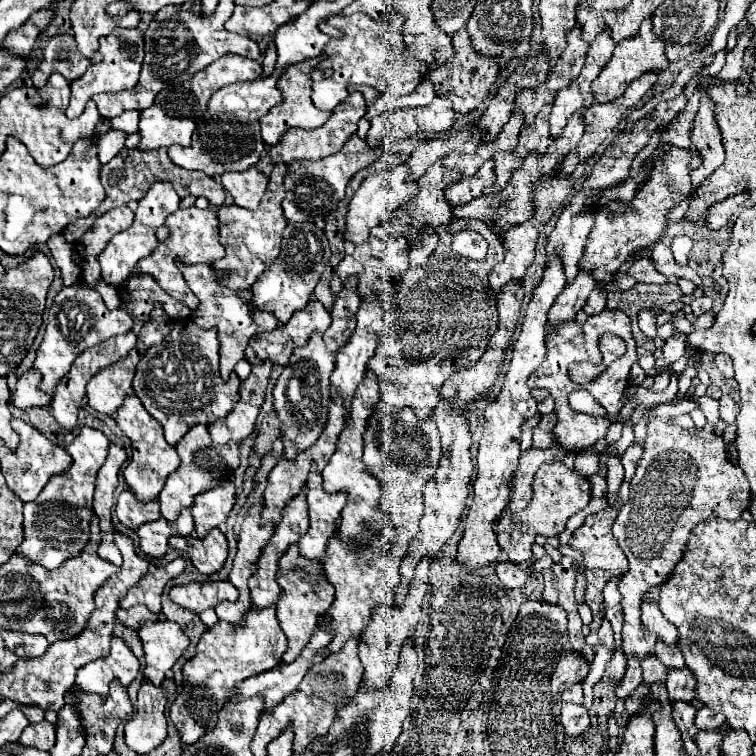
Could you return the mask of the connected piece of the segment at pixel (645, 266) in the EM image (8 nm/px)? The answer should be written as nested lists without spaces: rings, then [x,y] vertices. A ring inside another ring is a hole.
[[[639,258],[639,260],[635,260],[627,274],[637,278],[639,282],[653,282],[653,284],[665,284],[667,282],[667,278],[655,270],[651,258]]]

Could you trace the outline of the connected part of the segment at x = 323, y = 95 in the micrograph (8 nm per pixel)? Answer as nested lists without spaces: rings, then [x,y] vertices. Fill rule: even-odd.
[[[363,14],[331,18],[329,24],[343,30],[343,38],[333,38],[323,48],[325,60],[321,60],[313,72],[313,104],[319,110],[333,110],[347,98],[347,88],[353,84],[367,84],[391,96],[411,94],[417,84],[427,76],[429,68],[423,66],[423,62],[419,62],[417,58],[403,56],[403,22],[403,16],[391,22],[375,22]],[[327,70],[329,76],[325,76]]]

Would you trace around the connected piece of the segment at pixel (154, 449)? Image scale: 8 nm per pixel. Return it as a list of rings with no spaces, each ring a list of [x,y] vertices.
[[[129,394],[123,400],[123,404],[119,406],[119,410],[115,414],[115,422],[119,424],[123,434],[131,440],[131,462],[123,470],[127,488],[131,492],[135,492],[135,498],[143,504],[157,500],[167,476],[179,466],[179,456],[177,456],[175,448],[167,444],[167,440],[163,436],[163,428],[159,426],[159,422],[155,422],[155,418],[143,408],[139,398],[133,394]]]

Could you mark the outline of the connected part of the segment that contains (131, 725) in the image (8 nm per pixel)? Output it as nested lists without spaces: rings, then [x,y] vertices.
[[[143,712],[125,724],[125,744],[137,754],[147,754],[167,736],[167,718],[161,714]]]

